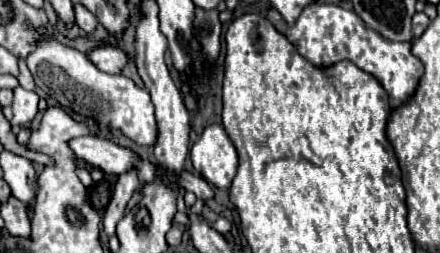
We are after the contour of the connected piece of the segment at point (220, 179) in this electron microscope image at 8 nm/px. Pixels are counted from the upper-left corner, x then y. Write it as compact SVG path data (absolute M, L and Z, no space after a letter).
M221 124L203 130L191 148L193 168L215 188L229 188L237 170L237 150Z

